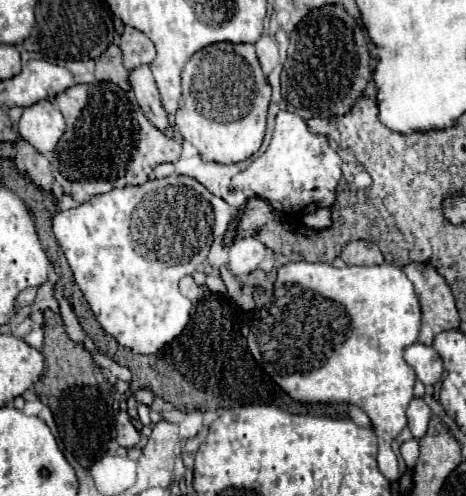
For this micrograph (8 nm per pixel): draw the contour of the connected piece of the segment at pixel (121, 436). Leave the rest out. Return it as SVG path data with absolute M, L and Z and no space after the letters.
M120 411L116 417L116 441L122 447L134 447L140 439L140 433L134 429L134 425L130 423L130 417L126 411Z

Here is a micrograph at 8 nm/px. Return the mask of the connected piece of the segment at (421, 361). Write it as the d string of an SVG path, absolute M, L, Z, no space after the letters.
M414 343L404 349L404 359L414 367L418 379L424 385L434 385L442 377L442 359L434 351L434 347L426 347L422 343Z

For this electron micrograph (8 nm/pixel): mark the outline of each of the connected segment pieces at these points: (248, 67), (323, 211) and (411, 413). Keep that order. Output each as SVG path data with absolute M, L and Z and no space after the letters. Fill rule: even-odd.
M216 43L198 51L184 67L176 127L204 159L238 163L256 153L266 131L270 85L258 65L254 45ZM186 71L190 75L186 75Z
M320 207L314 213L304 215L304 225L310 229L324 229L332 223L332 213L328 207Z
M412 399L410 405L408 405L408 427L410 427L410 433L414 439L422 439L426 429L428 429L428 421L430 421L430 409L428 405L424 403L424 399Z

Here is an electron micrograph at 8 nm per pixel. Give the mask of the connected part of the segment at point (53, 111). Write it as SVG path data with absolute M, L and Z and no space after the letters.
M40 101L32 107L26 107L18 127L22 139L26 139L40 153L54 151L56 143L66 131L60 109L50 101Z

